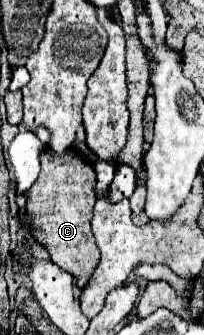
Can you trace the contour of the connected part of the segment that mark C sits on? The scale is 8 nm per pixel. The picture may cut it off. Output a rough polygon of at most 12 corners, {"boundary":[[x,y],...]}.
{"boundary":[[47,147],[21,213],[83,289],[99,263],[93,165]]}

